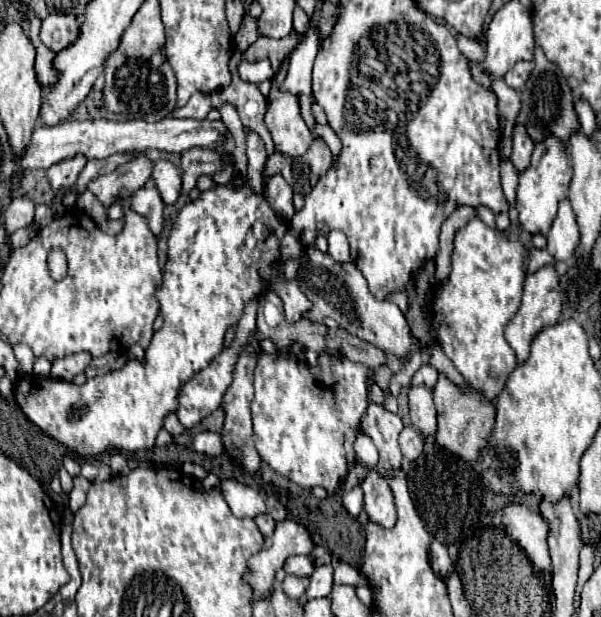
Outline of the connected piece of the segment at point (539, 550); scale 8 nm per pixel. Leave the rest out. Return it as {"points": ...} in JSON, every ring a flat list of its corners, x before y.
{"points":[[508,502,500,508,500,520,506,534,526,550,534,568,550,572,550,554,546,544,548,526,542,516,518,502]]}

